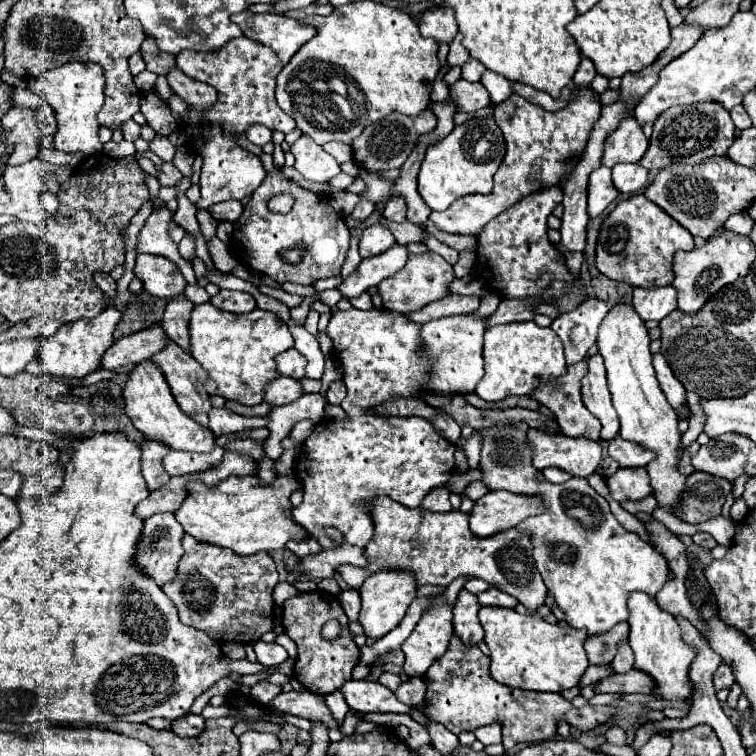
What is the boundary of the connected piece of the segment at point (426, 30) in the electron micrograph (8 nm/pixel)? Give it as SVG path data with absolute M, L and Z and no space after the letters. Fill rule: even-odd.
M438 7L438 9L424 11L424 17L420 21L420 33L424 37L436 39L438 45L442 45L442 43L450 45L458 33L458 25L456 25L452 9Z

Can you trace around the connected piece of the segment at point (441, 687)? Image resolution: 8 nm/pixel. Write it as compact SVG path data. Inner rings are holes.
M454 635L446 655L442 655L424 675L426 691L426 715L434 721L448 727L452 733L476 731L482 725L500 721L502 725L502 743L506 749L518 743L538 743L554 739L558 723L564 721L570 727L586 733L616 715L616 707L594 707L584 705L576 709L560 693L532 693L524 689L512 689L496 683L488 673L488 657L478 647L464 647L462 641Z

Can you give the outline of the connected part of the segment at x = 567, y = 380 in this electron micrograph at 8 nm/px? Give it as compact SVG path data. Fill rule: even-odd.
M588 357L582 359L580 363L574 363L572 367L568 367L568 373L562 375L560 379L556 379L554 383L538 387L532 393L532 397L554 411L554 415L558 419L558 425L560 425L564 435L568 435L568 437L580 437L582 435L582 437L600 441L600 421L584 407L584 403L580 399L580 379L586 375L586 371L588 371Z

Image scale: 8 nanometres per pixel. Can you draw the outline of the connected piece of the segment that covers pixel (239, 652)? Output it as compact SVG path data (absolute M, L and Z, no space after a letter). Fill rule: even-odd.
M222 643L220 649L222 649L224 655L230 657L230 659L244 659L244 657L246 657L244 647L242 647L240 643Z

